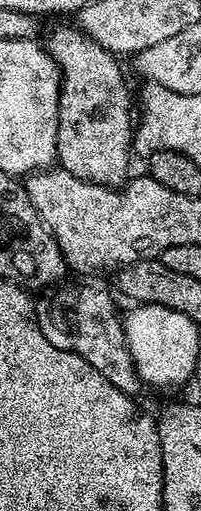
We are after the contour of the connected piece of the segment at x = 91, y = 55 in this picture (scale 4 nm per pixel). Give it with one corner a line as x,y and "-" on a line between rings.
76,25
61,26
47,41
47,49
63,71
59,124
57,125
57,162
60,169
71,172
88,182
100,186
120,188
130,177
129,161
135,158
133,135
135,133
135,106
129,103
129,86
121,71
118,59
91,40

